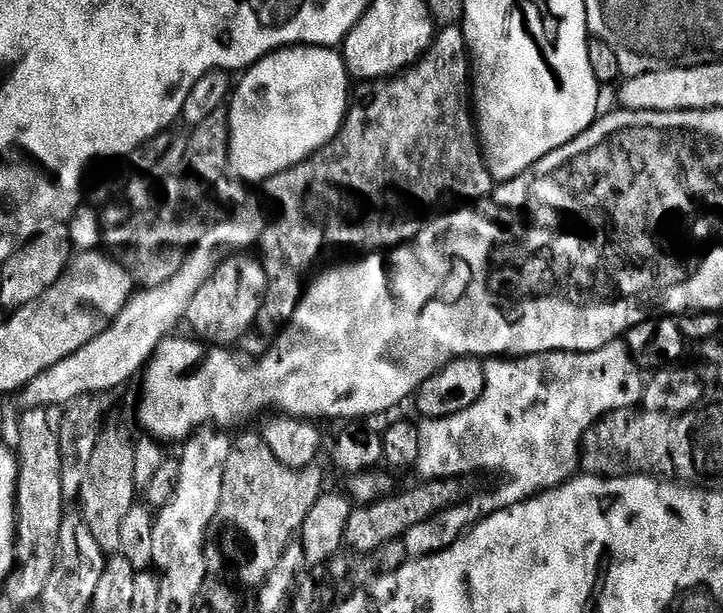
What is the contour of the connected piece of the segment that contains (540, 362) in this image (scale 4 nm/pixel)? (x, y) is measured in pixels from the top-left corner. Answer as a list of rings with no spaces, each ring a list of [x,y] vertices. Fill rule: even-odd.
[[[623,339],[611,340],[606,346],[593,352],[544,352],[540,356],[489,359],[484,364],[484,389],[478,402],[474,402],[474,406],[466,406],[466,410],[462,410],[458,414],[450,414],[437,420],[425,419],[420,424],[422,450],[418,450],[415,471],[421,472],[421,477],[424,480],[445,480],[455,476],[472,478],[475,472],[497,472],[500,476],[508,476],[504,488],[508,491],[507,499],[514,504],[528,500],[531,496],[536,496],[537,493],[544,492],[548,488],[556,488],[577,475],[580,468],[580,443],[586,430],[590,430],[590,426],[594,426],[594,422],[598,422],[606,414],[610,414],[614,410],[637,407],[643,401],[645,377],[640,376],[640,372],[642,373],[641,365],[632,359],[631,354],[628,353],[627,343]]]

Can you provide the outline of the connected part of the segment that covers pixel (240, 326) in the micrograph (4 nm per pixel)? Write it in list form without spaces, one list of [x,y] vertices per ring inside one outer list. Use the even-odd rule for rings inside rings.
[[[233,254],[222,261],[214,274],[194,294],[186,317],[187,327],[192,327],[197,337],[213,346],[232,346],[248,331],[256,328],[258,310],[264,301],[268,279],[259,259],[252,254]]]

